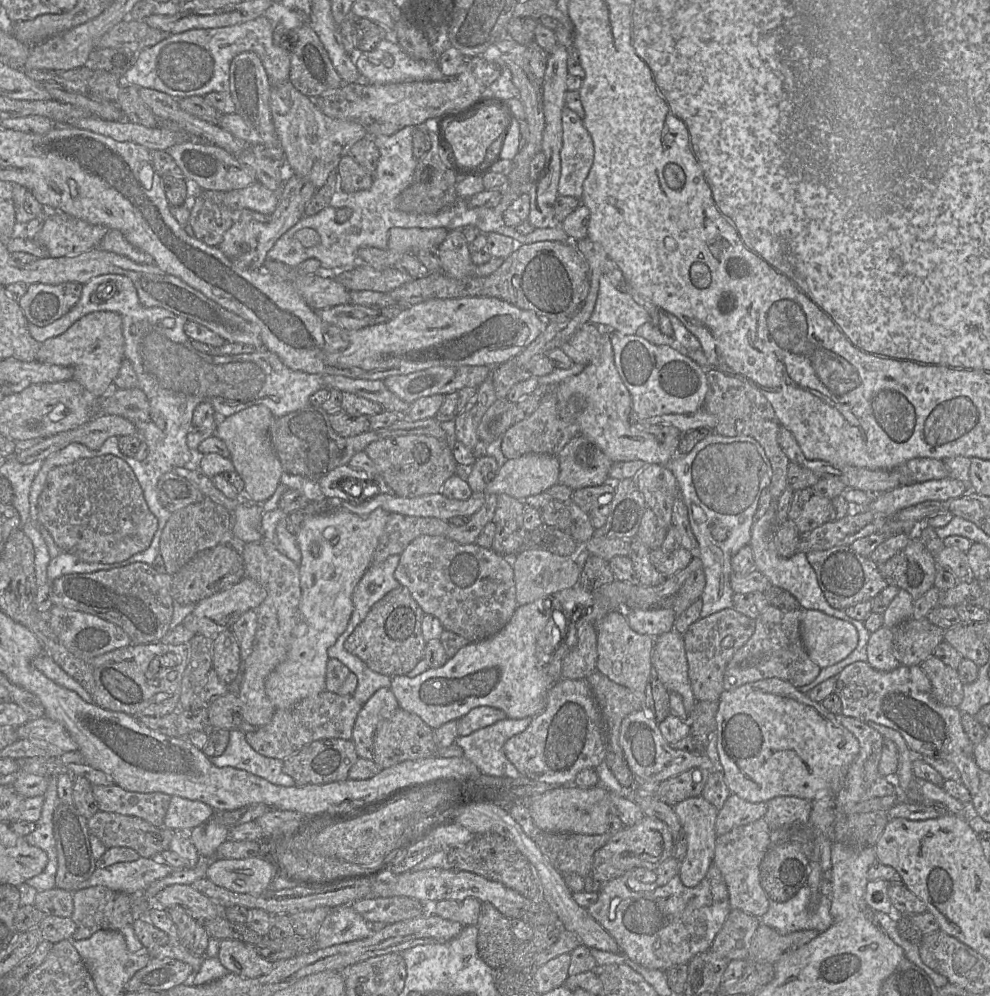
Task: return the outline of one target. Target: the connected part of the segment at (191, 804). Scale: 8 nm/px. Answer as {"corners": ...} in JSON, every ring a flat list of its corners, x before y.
{"corners":[[171,796,163,825,175,831,189,832,214,816,214,809,197,800]]}

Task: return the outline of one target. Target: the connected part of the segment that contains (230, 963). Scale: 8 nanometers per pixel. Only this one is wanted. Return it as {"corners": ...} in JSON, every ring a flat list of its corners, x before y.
{"corners":[[235,939,222,940,217,957,229,972,244,978,266,975,275,965,275,962,264,959,253,944]]}

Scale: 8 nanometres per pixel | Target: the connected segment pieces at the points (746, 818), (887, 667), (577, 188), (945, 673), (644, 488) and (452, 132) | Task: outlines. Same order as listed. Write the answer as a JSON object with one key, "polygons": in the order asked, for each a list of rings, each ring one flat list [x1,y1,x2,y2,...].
{"polygons":[[[731,793,723,807,718,810,715,830,717,836,731,831,733,828,747,825,760,818,764,818,768,811,766,802,748,802,736,794]],[[881,627,871,633,867,645,867,663,878,671,890,672,901,664,893,650,894,629]],[[566,106,562,110,562,129,558,194,581,199,583,183,594,160,593,141,583,121]],[[934,655,919,666,931,682,931,693,936,701,945,706,959,707,964,696,964,684,957,670,944,664]],[[645,465,634,481,647,508,656,514,664,527,672,526,673,504,679,495,679,486,668,465]],[[489,106,467,121,450,123,445,134,458,162,467,168,478,168,484,164,490,148,501,140,506,127,503,113]]]}

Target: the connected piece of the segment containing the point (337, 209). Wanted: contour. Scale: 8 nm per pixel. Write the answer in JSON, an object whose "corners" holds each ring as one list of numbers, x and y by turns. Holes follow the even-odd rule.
{"corners":[[432,120,417,126,404,127,390,136,377,136,373,138,380,157,376,171,373,174,373,184,370,189,353,193,337,190,327,207,311,216,303,216,299,222,284,233,267,253,267,261,278,261,291,267,299,266,304,261,314,258,320,261,321,271,337,273,343,269,351,269,358,264,358,250,365,247,387,249,388,232,392,228,407,229,433,229,446,228,447,230,462,229,465,226,475,226,481,234,498,233,508,236,518,244,532,244,539,241,571,242,570,237,561,227,555,224,548,228,535,228,527,235,519,234,513,227,505,224,502,214,496,208,469,207,468,201,458,198,451,206,436,214,406,213,396,206,396,198,411,183,417,159,413,154,413,132,422,130,429,134,432,132,439,138,440,127,432,124],[303,228,315,230,320,236,320,243,306,248,296,238,297,231]]}

